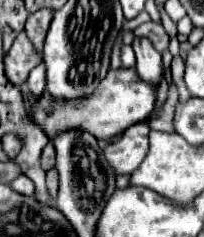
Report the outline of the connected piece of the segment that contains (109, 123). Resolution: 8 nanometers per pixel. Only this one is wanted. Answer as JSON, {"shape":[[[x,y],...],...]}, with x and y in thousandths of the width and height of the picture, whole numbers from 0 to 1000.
{"shape":[[[583,287],[583,295],[534,295],[475,397],[417,414],[417,430],[319,430],[319,447],[279,447],[279,464],[260,464],[260,430],[240,430],[240,397],[211,397],[152,447],[152,464],[162,464],[162,515],[181,515],[240,565],[240,582],[260,574],[260,549],[279,549],[279,532],[417,532],[417,549],[436,549],[466,582],[534,591],[593,565],[613,540],[721,506],[760,464],[760,422],[770,422],[760,354],[691,338],[662,287]]]}

